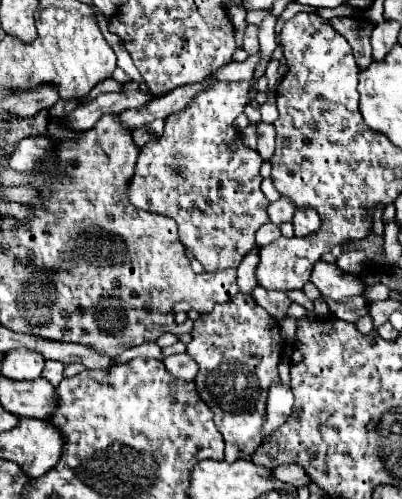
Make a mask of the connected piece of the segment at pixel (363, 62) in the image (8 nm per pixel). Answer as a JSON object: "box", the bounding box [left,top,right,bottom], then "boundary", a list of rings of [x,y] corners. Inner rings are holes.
{"box":[330,16,376,70],"boundary":[[[344,16],[344,18],[332,18],[330,26],[350,42],[350,46],[354,50],[354,58],[356,58],[358,68],[360,70],[368,68],[370,62],[372,62],[370,34],[372,34],[372,30],[374,30],[376,24],[374,22],[366,24],[366,22],[360,22],[356,18],[352,18],[352,16],[350,18]]]}

